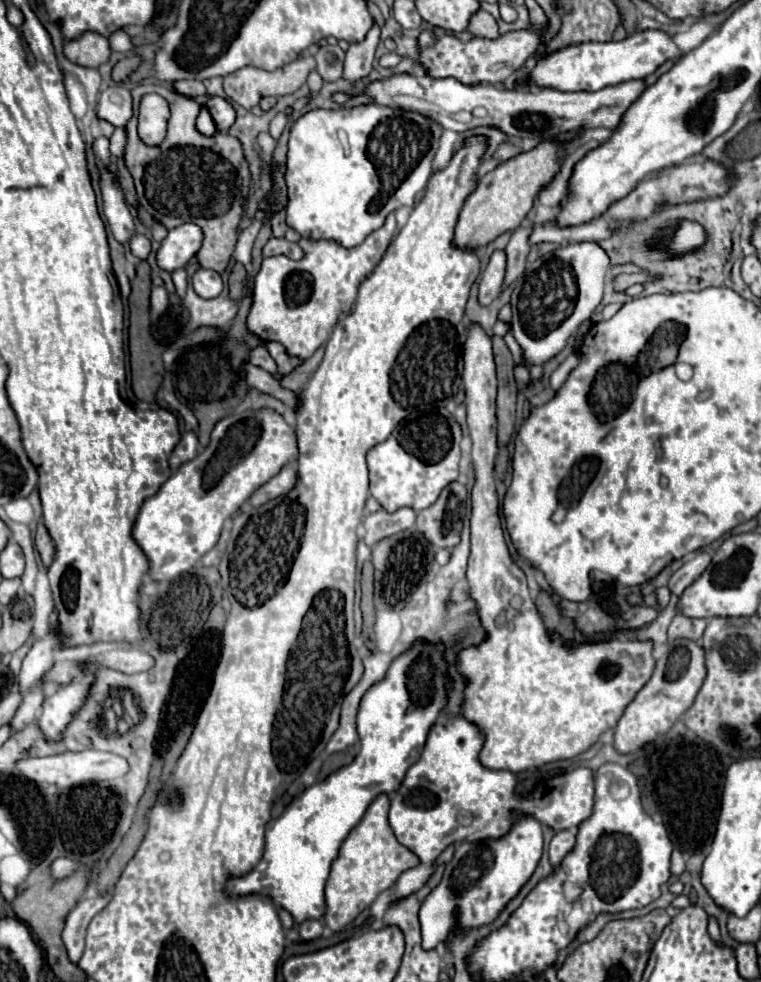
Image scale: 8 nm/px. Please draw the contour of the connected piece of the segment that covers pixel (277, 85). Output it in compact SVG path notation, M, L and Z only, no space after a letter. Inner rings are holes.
M303 56L303 58L293 60L293 62L285 64L283 68L277 68L273 72L267 72L267 70L261 70L261 68L253 68L253 66L245 66L241 70L225 76L223 78L223 88L225 88L225 94L231 100L235 100L243 108L251 110L253 106L259 104L259 100L263 96L283 96L283 94L297 92L305 84L305 80L307 80L307 76L309 76L309 72L313 68L315 68L315 58L313 56Z

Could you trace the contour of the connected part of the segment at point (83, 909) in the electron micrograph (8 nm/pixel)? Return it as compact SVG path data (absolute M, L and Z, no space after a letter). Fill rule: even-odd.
M111 892L109 894L97 894L97 896L87 896L83 898L67 916L65 920L65 928L63 928L63 944L67 948L67 954L69 954L69 960L73 964L79 962L81 954L83 954L83 948L85 948L85 932L87 932L87 926L91 922L91 918L101 912L107 904L107 900L111 898Z

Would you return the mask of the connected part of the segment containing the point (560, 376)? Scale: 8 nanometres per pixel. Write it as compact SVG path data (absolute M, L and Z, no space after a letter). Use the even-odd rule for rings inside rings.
M571 354L571 356L567 356L567 360L551 374L551 378L549 378L549 384L551 384L551 388L553 390L559 390L561 388L561 384L565 382L565 378L567 378L567 374L575 368L575 364L577 364L577 356L575 354Z

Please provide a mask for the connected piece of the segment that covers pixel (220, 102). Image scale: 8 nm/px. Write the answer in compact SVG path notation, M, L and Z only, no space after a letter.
M205 94L205 96L194 97L193 99L200 106L205 106L209 110L209 114L215 120L215 126L217 126L219 132L225 132L235 122L235 110L225 98Z

